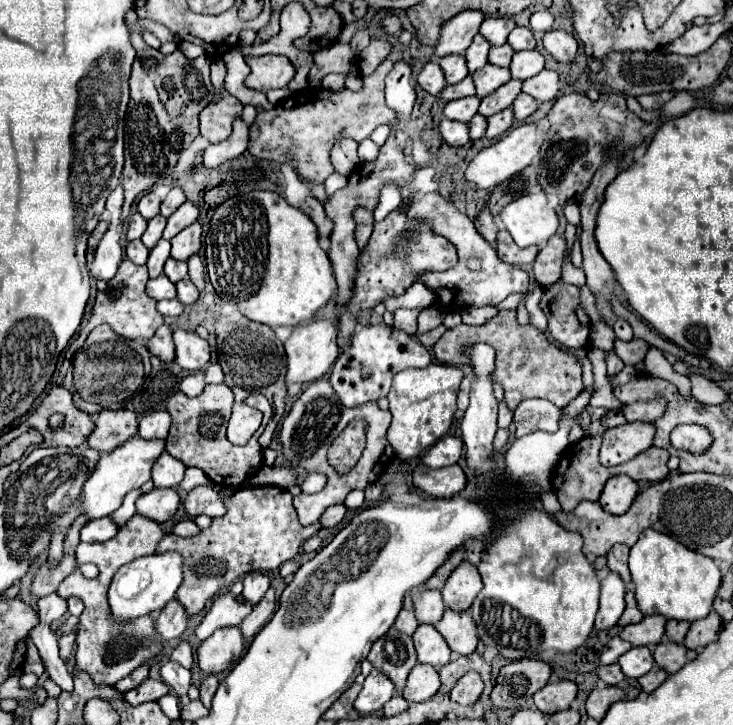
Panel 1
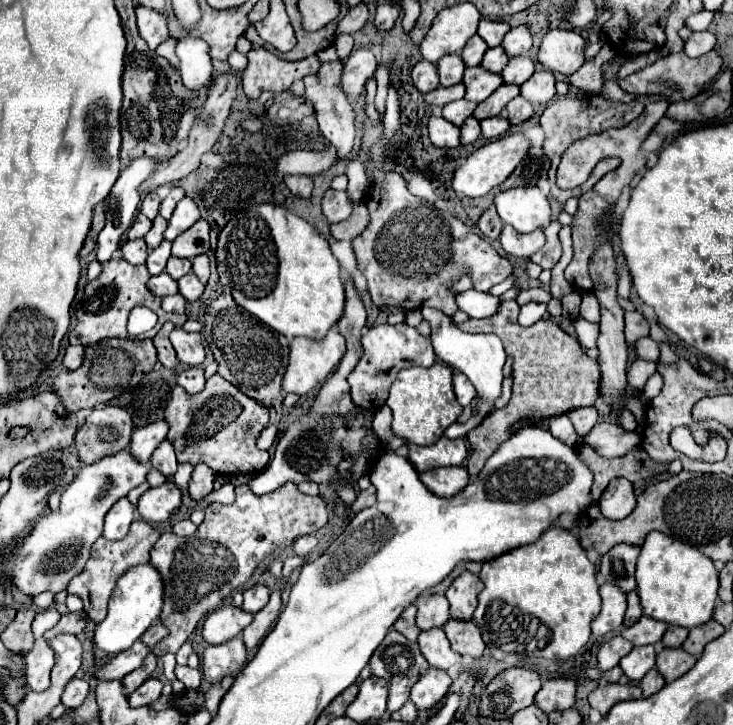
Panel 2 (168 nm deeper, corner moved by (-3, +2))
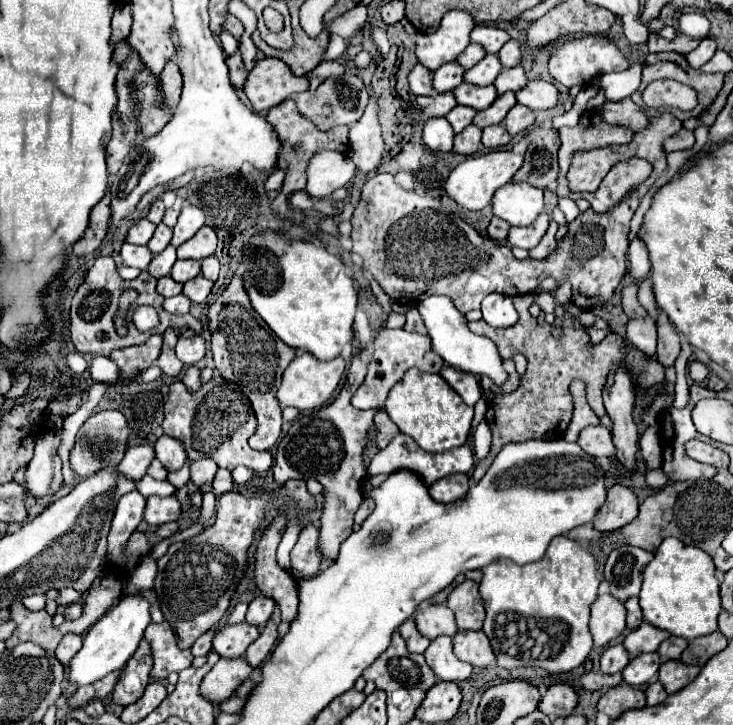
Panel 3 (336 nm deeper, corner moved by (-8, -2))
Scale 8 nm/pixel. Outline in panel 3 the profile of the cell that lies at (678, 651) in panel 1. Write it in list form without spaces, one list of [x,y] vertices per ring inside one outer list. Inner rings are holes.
[[[668,660],[660,666],[658,676],[660,676],[660,682],[664,684],[664,690],[668,694],[674,694],[680,688],[684,688],[686,684],[690,684],[698,676],[698,672],[700,672],[700,668],[696,668],[696,666],[688,666],[680,660]]]

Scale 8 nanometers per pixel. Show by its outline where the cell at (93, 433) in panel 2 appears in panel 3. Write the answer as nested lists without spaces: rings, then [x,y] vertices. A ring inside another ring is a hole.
[[[104,410],[104,412],[92,414],[84,422],[84,426],[80,428],[80,432],[76,436],[76,446],[70,452],[72,470],[80,478],[86,478],[86,476],[98,472],[100,468],[106,468],[110,464],[118,464],[124,458],[124,452],[128,448],[128,434],[130,434],[130,428],[128,428],[128,422],[126,422],[122,412]]]

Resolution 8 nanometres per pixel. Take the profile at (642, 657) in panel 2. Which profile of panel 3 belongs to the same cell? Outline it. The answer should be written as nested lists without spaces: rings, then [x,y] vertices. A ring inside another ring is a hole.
[[[656,652],[652,654],[640,654],[630,660],[630,664],[622,670],[624,682],[630,686],[642,686],[648,684],[650,678],[656,676],[660,666],[660,656]]]

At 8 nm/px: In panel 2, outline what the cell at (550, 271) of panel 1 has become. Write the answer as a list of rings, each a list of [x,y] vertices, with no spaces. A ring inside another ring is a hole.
[[[553,220],[545,228],[545,238],[547,238],[545,246],[531,256],[531,260],[535,264],[539,264],[541,268],[545,268],[545,270],[551,270],[559,262],[559,258],[561,258],[561,242],[559,242],[559,236],[557,236],[559,228],[561,228],[561,224],[557,220]]]

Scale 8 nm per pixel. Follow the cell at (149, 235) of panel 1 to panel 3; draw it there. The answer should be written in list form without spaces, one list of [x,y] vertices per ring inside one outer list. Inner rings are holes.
[[[158,224],[156,232],[154,232],[154,238],[148,242],[148,248],[152,250],[152,254],[158,254],[170,244],[170,240],[172,240],[172,230],[164,224]]]

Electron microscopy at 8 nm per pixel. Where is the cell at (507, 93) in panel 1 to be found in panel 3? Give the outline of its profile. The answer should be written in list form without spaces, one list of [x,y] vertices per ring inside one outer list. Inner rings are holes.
[[[506,92],[506,94],[502,94],[502,96],[498,96],[490,108],[480,110],[480,112],[474,116],[474,124],[476,124],[478,128],[486,128],[486,126],[492,126],[492,124],[500,124],[500,122],[506,118],[508,110],[510,110],[514,104],[516,104],[516,94],[514,94],[514,92]]]

